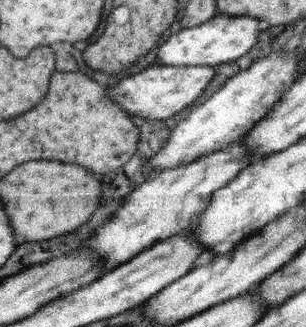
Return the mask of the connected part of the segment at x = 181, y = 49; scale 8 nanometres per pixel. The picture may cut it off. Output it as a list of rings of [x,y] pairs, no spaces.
[[[213,17],[201,25],[181,29],[159,45],[159,61],[174,66],[211,66],[237,59],[254,48],[262,32],[263,23],[254,17]]]

